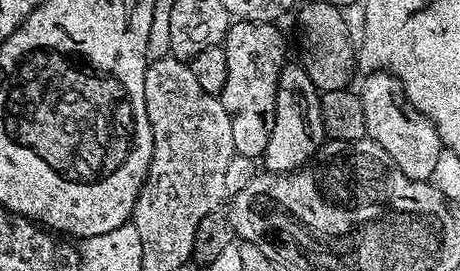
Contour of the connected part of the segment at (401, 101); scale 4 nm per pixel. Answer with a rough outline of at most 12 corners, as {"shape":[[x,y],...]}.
{"shape":[[391,73],[360,88],[366,137],[408,179],[430,181],[444,152],[433,123]]}

